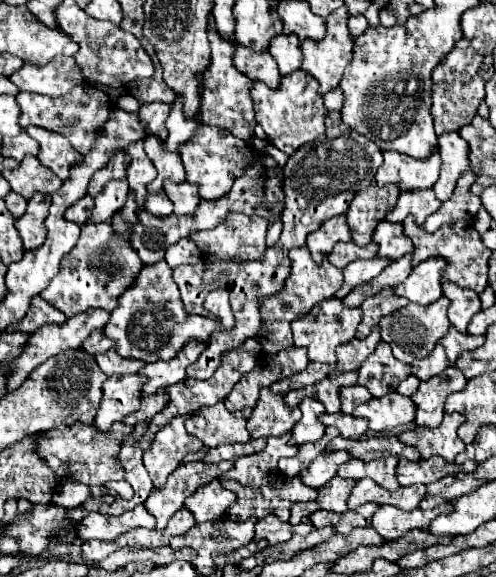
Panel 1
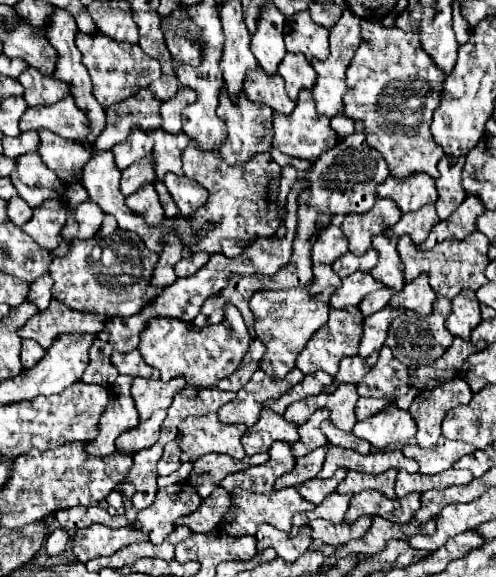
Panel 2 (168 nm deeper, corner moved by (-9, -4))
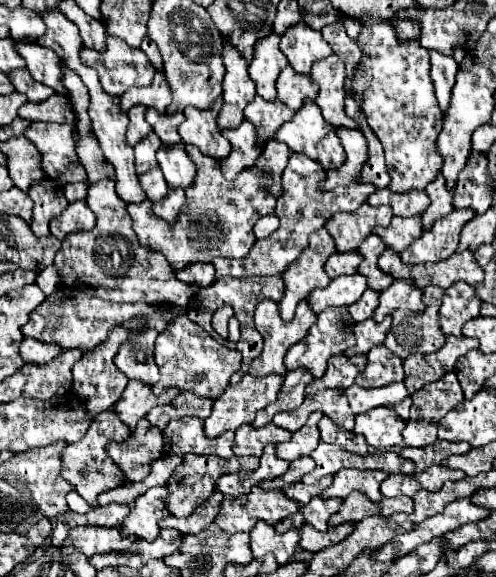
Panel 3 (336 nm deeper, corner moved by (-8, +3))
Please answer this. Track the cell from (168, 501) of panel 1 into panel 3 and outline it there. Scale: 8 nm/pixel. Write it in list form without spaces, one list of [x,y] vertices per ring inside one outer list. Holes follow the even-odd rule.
[[[166,486],[150,488],[136,498],[132,512],[120,530],[126,536],[138,536],[150,542],[160,534],[158,522],[166,516],[170,516],[170,510],[166,510]]]

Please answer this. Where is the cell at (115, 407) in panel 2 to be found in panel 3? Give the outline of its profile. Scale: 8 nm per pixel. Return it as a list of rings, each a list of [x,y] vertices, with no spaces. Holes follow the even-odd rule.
[[[114,406],[110,410],[104,410],[102,414],[98,414],[98,418],[92,422],[90,430],[86,432],[86,436],[76,442],[76,444],[68,444],[62,452],[62,460],[64,460],[64,470],[62,476],[76,488],[76,492],[90,504],[96,508],[96,496],[104,490],[110,488],[118,488],[120,480],[122,480],[122,470],[118,470],[118,466],[114,466],[114,462],[110,462],[110,456],[106,454],[106,444],[110,440],[126,440],[130,436],[130,428],[122,426],[122,420],[118,418],[118,414],[114,414]],[[80,470],[88,470],[86,476],[80,476]]]

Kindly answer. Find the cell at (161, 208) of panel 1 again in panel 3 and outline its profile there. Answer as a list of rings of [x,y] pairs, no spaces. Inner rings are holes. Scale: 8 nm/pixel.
[[[158,168],[142,174],[138,180],[140,180],[146,196],[148,196],[152,202],[160,202],[162,198],[166,198],[168,186],[166,186],[166,180],[162,178],[162,172],[160,172]]]

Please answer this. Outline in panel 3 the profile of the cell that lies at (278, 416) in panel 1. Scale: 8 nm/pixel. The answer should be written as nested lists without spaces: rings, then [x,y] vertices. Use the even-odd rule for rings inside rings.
[[[272,422],[262,428],[254,428],[252,424],[246,424],[236,430],[234,454],[236,456],[260,456],[268,442],[278,444],[278,442],[288,442],[290,438],[292,438],[292,432],[280,430]]]

